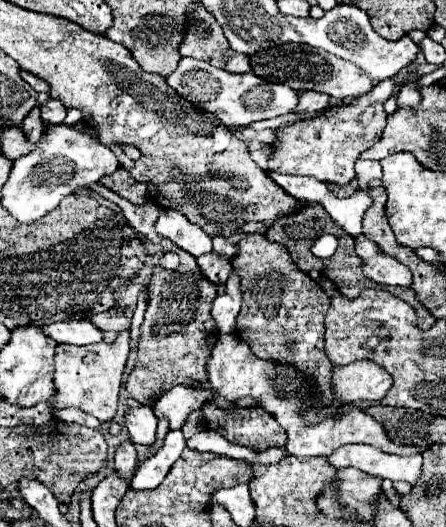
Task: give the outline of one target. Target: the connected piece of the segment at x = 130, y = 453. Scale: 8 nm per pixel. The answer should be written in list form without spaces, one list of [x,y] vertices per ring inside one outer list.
[[[126,440],[118,446],[116,456],[114,456],[114,466],[116,466],[116,472],[120,474],[120,478],[126,478],[126,482],[132,480],[136,466],[138,466],[138,458],[136,458],[136,448],[130,440]]]

